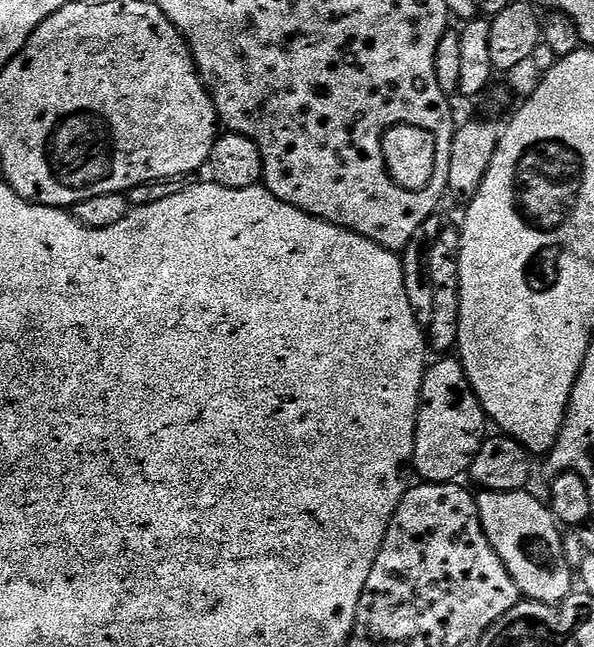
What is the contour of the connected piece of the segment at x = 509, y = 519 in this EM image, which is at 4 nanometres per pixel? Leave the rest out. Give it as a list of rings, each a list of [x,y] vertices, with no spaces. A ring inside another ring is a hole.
[[[484,490],[476,496],[476,505],[478,506],[478,514],[480,515],[480,521],[484,527],[484,533],[488,541],[494,546],[496,553],[502,558],[502,562],[510,570],[510,574],[516,579],[516,585],[520,588],[521,597],[536,600],[539,604],[554,604],[557,605],[560,601],[565,600],[567,596],[572,595],[574,591],[574,564],[568,561],[568,552],[564,549],[564,540],[560,537],[560,531],[562,531],[561,525],[558,523],[555,516],[552,515],[552,509],[547,503],[544,504],[536,496],[531,496],[531,491],[521,490],[519,492],[492,492]]]

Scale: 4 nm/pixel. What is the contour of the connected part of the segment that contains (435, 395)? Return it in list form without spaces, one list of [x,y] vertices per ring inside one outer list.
[[[440,358],[440,360],[435,364],[435,362],[429,363],[427,365],[424,381],[422,382],[422,390],[420,391],[420,409],[416,415],[416,441],[414,442],[414,454],[412,455],[411,467],[420,475],[419,479],[421,481],[427,482],[429,484],[451,484],[453,482],[459,481],[461,479],[460,475],[467,473],[471,469],[474,458],[478,454],[478,450],[484,445],[486,439],[486,433],[490,428],[490,421],[487,416],[484,415],[484,407],[478,402],[478,398],[474,394],[474,390],[470,386],[468,381],[468,375],[464,369],[464,365],[460,363],[459,359],[456,358]]]

